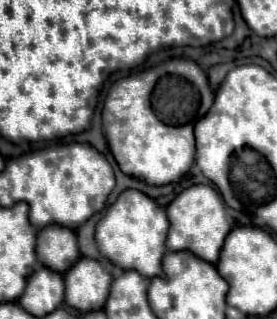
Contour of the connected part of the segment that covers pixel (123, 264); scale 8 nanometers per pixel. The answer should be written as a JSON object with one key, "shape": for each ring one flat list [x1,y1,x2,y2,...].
{"shape":[[124,190,118,200,108,206,104,218,96,226,98,250,116,266,124,270,138,270,144,278,162,274,162,256,166,252,168,218,166,210,160,208,152,198,138,190]]}

